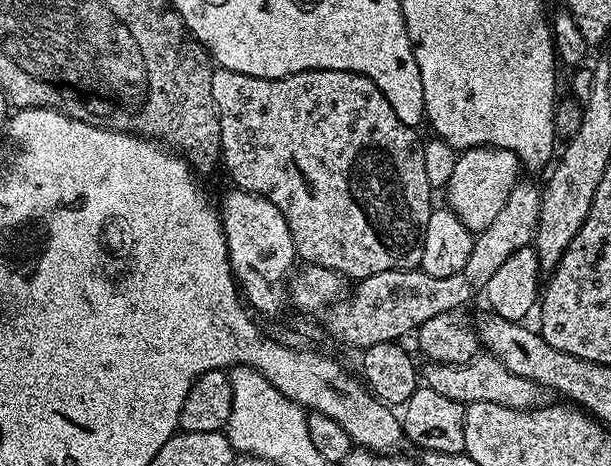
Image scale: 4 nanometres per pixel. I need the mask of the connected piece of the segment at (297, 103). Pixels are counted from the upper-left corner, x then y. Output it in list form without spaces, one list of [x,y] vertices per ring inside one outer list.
[[[216,67],[212,70],[210,91],[214,91],[214,103],[220,120],[222,169],[232,176],[231,184],[235,188],[245,189],[251,193],[257,193],[259,197],[270,199],[270,203],[274,203],[274,207],[282,211],[282,219],[286,219],[286,227],[290,227],[296,255],[301,262],[333,269],[345,279],[359,279],[378,275],[378,271],[414,269],[419,266],[422,259],[426,223],[434,208],[432,181],[428,178],[428,161],[424,158],[424,149],[420,146],[417,130],[411,125],[402,123],[402,119],[394,115],[394,107],[386,103],[386,95],[378,91],[378,87],[369,77],[337,69],[311,69],[294,75],[286,75],[282,79],[262,79],[254,75],[242,75],[238,71]]]

